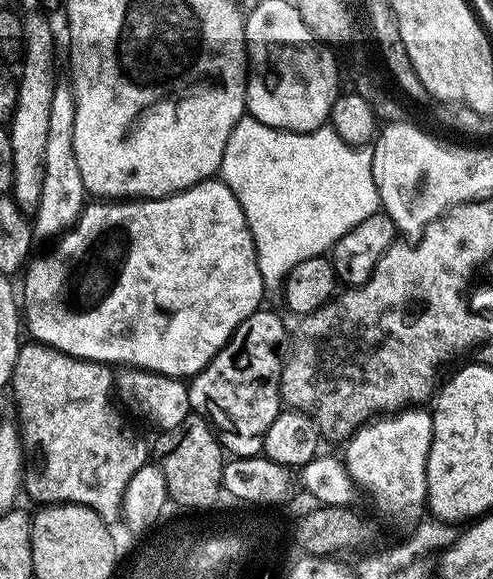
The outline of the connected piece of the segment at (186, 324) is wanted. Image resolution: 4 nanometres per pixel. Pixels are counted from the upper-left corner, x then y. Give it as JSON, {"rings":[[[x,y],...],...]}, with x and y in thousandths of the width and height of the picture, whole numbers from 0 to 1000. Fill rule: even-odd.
{"rings":[[[430,306],[414,316],[391,320],[357,337],[333,344],[268,344],[264,347],[185,347],[170,356],[160,380],[118,408],[105,440],[73,439],[45,470],[43,551],[65,587],[89,592],[150,620],[178,620],[183,627],[235,630],[249,637],[274,636],[306,641],[310,646],[341,648],[353,655],[377,656],[416,639],[424,623],[469,587],[473,575],[515,541],[535,528],[538,497],[529,485],[529,465],[521,465],[521,430],[509,408],[497,368],[473,340],[473,333],[442,307]]]}

